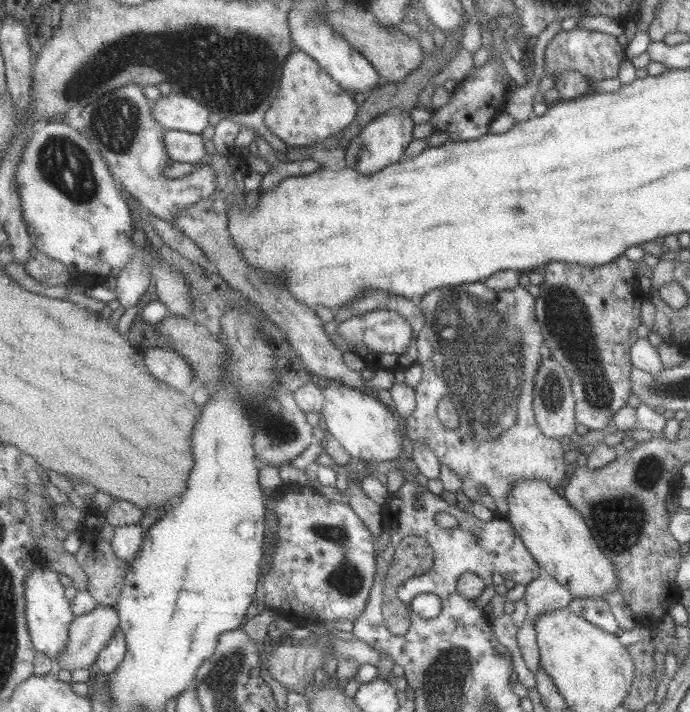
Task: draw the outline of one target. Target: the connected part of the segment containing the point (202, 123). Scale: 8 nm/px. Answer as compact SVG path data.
M161 95L153 105L155 118L166 128L201 134L211 120L210 108L192 96Z

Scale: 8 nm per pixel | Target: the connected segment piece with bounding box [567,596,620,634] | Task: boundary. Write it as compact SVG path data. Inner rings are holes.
M574 596L567 608L605 632L617 634L620 630L609 605L603 599Z

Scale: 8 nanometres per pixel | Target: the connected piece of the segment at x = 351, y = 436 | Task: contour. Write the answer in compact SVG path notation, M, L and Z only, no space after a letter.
M337 380L333 381L331 385L322 388L327 397L322 413L332 436L351 457L366 461L368 464L396 460L403 452L403 435L399 430L399 420L395 416L395 411L389 410L375 395Z

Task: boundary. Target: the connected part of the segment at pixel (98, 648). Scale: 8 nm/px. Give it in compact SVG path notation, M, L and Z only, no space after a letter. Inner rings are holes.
M98 605L90 613L76 616L70 624L69 642L60 654L56 670L92 670L99 653L110 643L120 627L120 614L116 606Z

